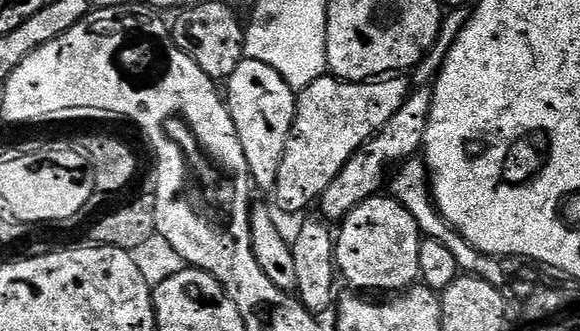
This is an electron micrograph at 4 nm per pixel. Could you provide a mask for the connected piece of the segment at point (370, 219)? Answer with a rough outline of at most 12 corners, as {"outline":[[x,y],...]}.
{"outline":[[383,194],[345,217],[336,267],[393,294],[420,279],[423,234]]}

